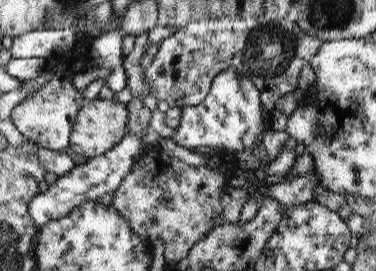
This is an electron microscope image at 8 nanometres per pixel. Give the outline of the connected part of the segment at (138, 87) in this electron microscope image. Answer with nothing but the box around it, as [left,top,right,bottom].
[123,30,150,98]

